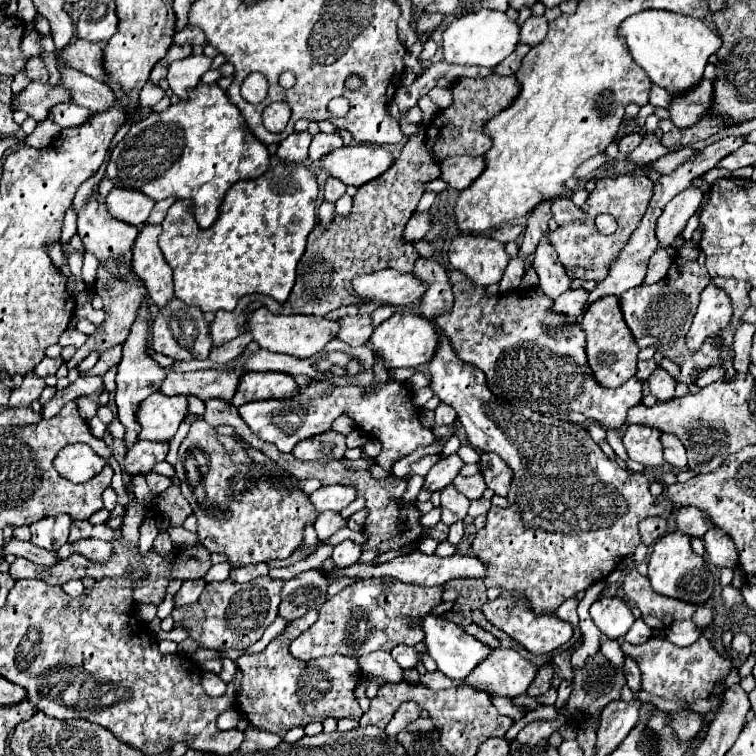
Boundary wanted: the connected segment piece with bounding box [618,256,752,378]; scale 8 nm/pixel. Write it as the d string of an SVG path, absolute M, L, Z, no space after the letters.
M674 256L672 266L670 266L670 270L668 270L668 274L666 274L666 278L662 282L650 284L650 286L632 288L632 290L624 292L618 298L620 300L622 314L624 314L624 320L626 320L628 328L632 330L636 342L640 342L640 336L638 334L648 334L644 338L644 342L642 342L640 348L644 348L644 346L656 346L656 350L660 350L666 358L670 358L676 364L680 364L680 374L682 376L696 378L696 372L700 372L700 370L704 370L708 366L720 366L718 354L720 354L722 348L726 348L726 346L720 346L720 348L700 346L700 350L696 350L696 354L692 354L692 350L688 350L688 346L686 346L688 326L692 324L692 318L694 318L694 312L696 312L700 294L702 294L702 290L708 284L724 290L730 296L732 310L734 310L732 324L734 324L734 328L738 328L740 326L742 312L750 304L748 292L750 292L752 286L748 286L748 282L744 282L744 280L734 280L734 278L710 278L706 266L698 264L696 260L688 262L682 256Z

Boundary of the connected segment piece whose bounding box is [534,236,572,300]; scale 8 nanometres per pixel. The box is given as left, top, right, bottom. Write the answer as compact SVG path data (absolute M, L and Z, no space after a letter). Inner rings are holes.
M544 236L536 248L534 254L534 270L538 274L538 286L542 288L542 292L548 298L556 298L562 292L566 292L570 288L570 278L564 270L564 266L560 266L560 260L556 258L556 250L552 244L548 244L548 238Z

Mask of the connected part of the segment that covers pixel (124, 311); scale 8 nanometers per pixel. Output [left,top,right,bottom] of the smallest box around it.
[68,262,146,368]

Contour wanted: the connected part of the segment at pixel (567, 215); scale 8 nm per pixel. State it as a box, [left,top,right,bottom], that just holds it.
[552,194,584,224]

